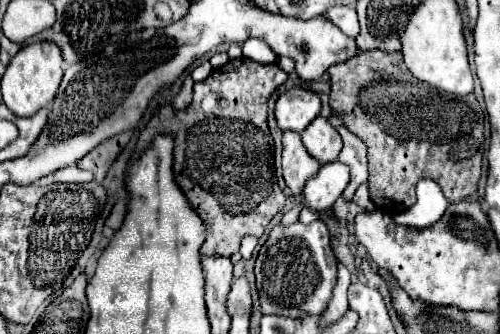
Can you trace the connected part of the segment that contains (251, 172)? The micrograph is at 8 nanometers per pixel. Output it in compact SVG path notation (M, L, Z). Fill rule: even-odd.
M245 57L230 60L205 81L195 83L193 103L187 111L175 111L171 105L165 105L139 135L129 165L139 159L155 135L173 135L175 183L205 223L201 255L229 257L239 251L239 243L245 235L261 237L269 221L285 207L285 193L275 179L273 137L267 127L269 97L285 81L287 73L277 63L261 65ZM209 115L247 123L201 123Z

